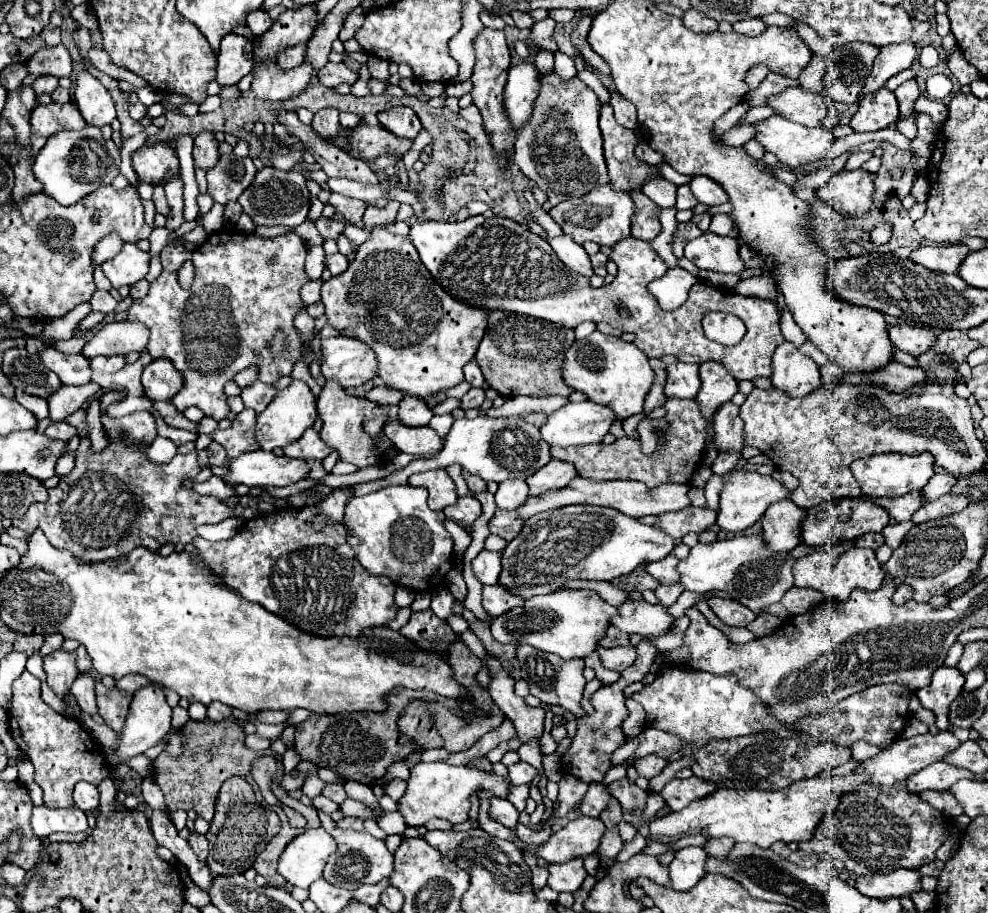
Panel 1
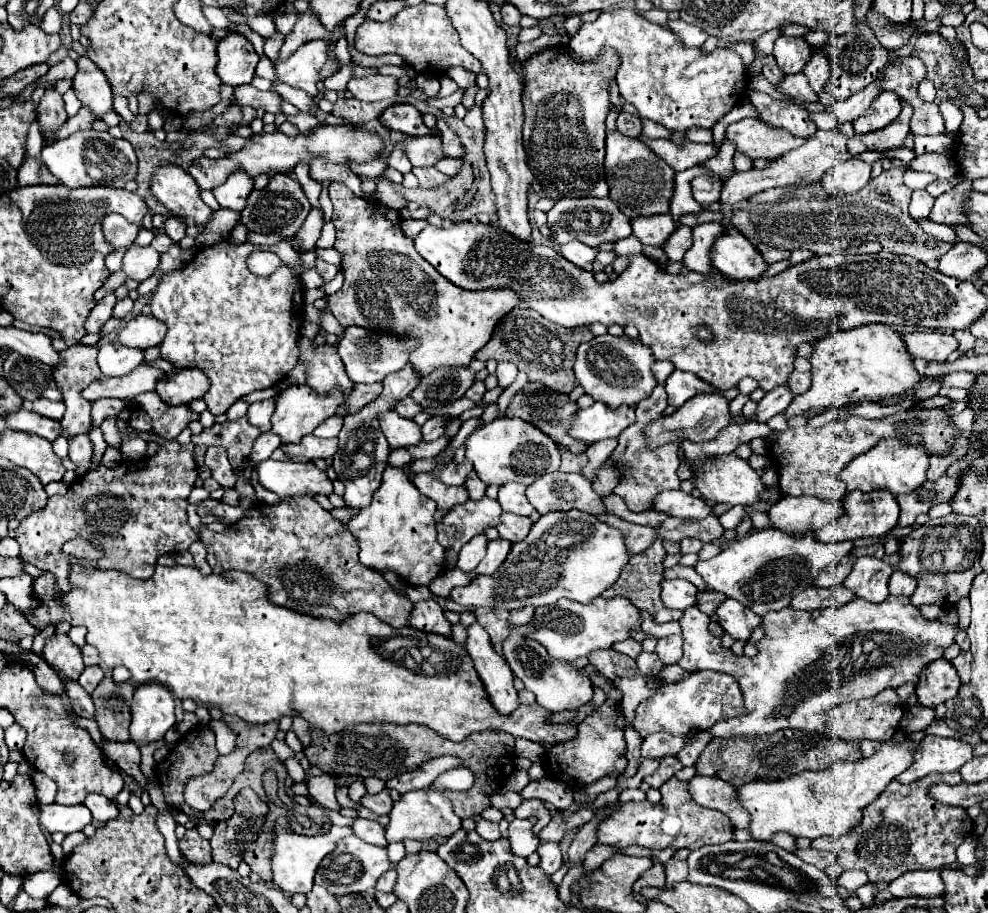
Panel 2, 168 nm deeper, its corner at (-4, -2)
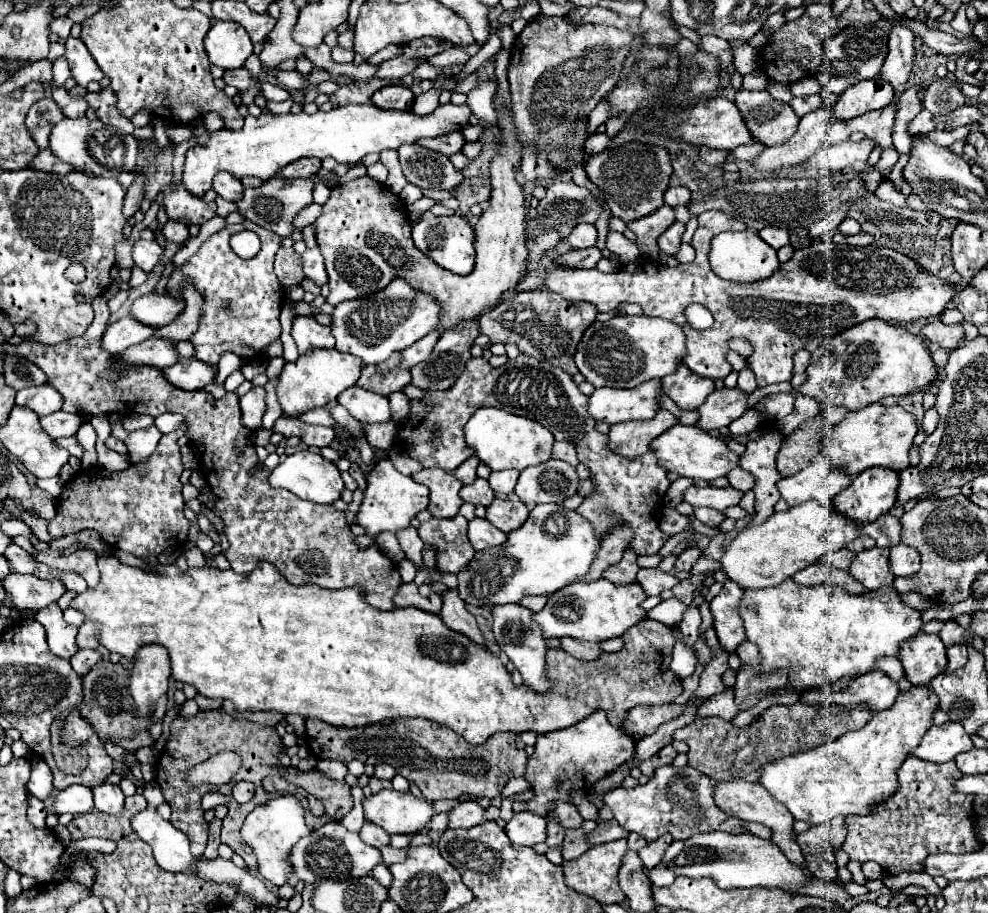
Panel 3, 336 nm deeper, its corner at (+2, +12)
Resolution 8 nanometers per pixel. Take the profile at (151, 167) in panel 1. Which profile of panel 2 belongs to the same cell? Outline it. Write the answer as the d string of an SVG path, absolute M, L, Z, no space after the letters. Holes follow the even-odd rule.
M165 163L153 173L151 193L185 225L205 227L213 219L213 211L199 197L199 187L191 175L173 163Z

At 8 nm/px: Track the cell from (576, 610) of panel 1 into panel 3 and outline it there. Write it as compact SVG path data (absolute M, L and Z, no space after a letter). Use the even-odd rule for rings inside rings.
M597 579L591 583L573 583L557 593L549 595L545 609L541 609L541 627L545 627L545 637L577 637L603 641L611 637L621 637L629 627L645 617L641 603L645 601L645 591L641 585L615 585L607 579Z

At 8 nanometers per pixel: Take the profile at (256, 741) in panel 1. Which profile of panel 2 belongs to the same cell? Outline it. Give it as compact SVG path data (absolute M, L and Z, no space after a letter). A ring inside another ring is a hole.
M275 739L273 743L271 743L271 749L275 751L275 755L281 759L281 761L285 761L285 759L291 759L291 757L295 757L295 751L285 743L285 741L279 741L279 739Z

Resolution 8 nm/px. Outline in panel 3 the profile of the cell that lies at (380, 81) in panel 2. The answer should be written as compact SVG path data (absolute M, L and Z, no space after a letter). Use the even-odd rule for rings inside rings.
M401 55L401 57L379 63L375 77L377 79L399 79L403 75L409 75L413 69L415 69L415 59L407 59L405 55Z

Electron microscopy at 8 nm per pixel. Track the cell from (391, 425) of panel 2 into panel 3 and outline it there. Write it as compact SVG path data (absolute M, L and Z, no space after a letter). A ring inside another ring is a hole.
M361 387L345 389L337 397L337 401L361 423L387 423L387 421L391 421L389 399L381 397L377 393L365 391Z

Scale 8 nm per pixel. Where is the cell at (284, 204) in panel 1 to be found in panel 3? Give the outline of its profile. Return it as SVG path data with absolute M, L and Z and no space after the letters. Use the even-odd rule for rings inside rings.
M271 177L261 187L247 187L243 191L243 199L237 201L239 213L257 223L259 227L265 227L281 237L289 237L293 233L293 219L311 205L311 191L313 191L313 179L279 179Z

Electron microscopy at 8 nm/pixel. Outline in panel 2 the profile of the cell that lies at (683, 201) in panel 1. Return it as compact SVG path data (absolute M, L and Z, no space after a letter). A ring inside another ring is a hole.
M695 177L691 181L691 191L697 203L715 203L719 201L723 181L717 177Z

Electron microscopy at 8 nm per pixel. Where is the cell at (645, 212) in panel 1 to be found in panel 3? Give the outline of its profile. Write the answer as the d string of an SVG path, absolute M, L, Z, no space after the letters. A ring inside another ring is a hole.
M669 205L659 207L647 217L629 221L627 227L637 235L635 243L641 251L641 255L649 261L657 261L659 257L659 247L657 247L657 237L675 221L675 211Z

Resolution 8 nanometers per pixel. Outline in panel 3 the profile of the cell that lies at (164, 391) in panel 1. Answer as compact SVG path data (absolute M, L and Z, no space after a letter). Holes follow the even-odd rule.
M181 357L175 365L169 365L163 369L165 379L185 391L197 391L205 385L213 383L217 369L209 369L203 361L197 361L195 357Z

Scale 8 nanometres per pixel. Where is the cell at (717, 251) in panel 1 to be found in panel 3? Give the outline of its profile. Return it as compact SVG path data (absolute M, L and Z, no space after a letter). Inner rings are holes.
M727 231L719 233L711 241L711 253L709 253L711 269L721 277L729 281L757 281L759 277L769 277L779 265L777 253L773 247L769 247L755 231Z

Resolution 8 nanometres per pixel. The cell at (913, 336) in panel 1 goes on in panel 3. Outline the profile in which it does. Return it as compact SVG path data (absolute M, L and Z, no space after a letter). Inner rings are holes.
M931 321L927 325L923 325L921 335L929 341L929 343L937 343L943 349L949 347L959 347L963 341L963 327L961 325L945 325L941 321Z

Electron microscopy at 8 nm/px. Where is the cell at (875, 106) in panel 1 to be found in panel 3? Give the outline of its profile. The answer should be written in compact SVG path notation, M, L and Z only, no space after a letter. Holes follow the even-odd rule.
M879 77L859 81L857 85L845 89L845 93L841 93L837 105L833 107L833 115L837 119L849 121L849 119L869 113L873 109L883 109L885 105L893 103L893 97L895 97L893 87L885 81L881 81Z

